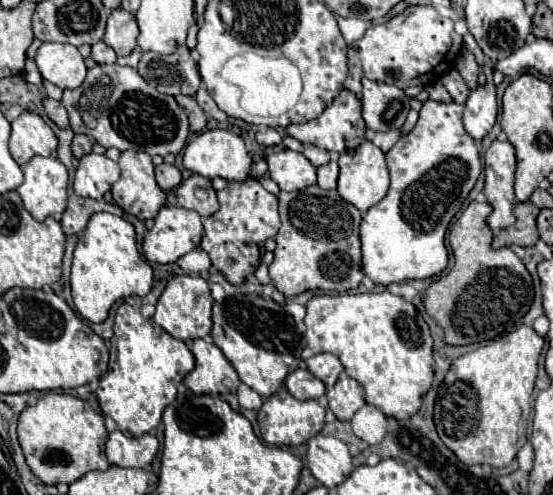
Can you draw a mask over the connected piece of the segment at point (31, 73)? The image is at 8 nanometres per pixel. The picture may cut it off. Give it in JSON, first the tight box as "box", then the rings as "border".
{"box":[23,59,43,87],"border":[[[27,59],[25,69],[23,69],[23,79],[25,79],[27,83],[37,85],[37,87],[41,87],[41,85],[43,85],[41,73],[39,73],[39,69],[37,69],[37,65],[35,65],[35,61],[33,61],[33,59]]]}

